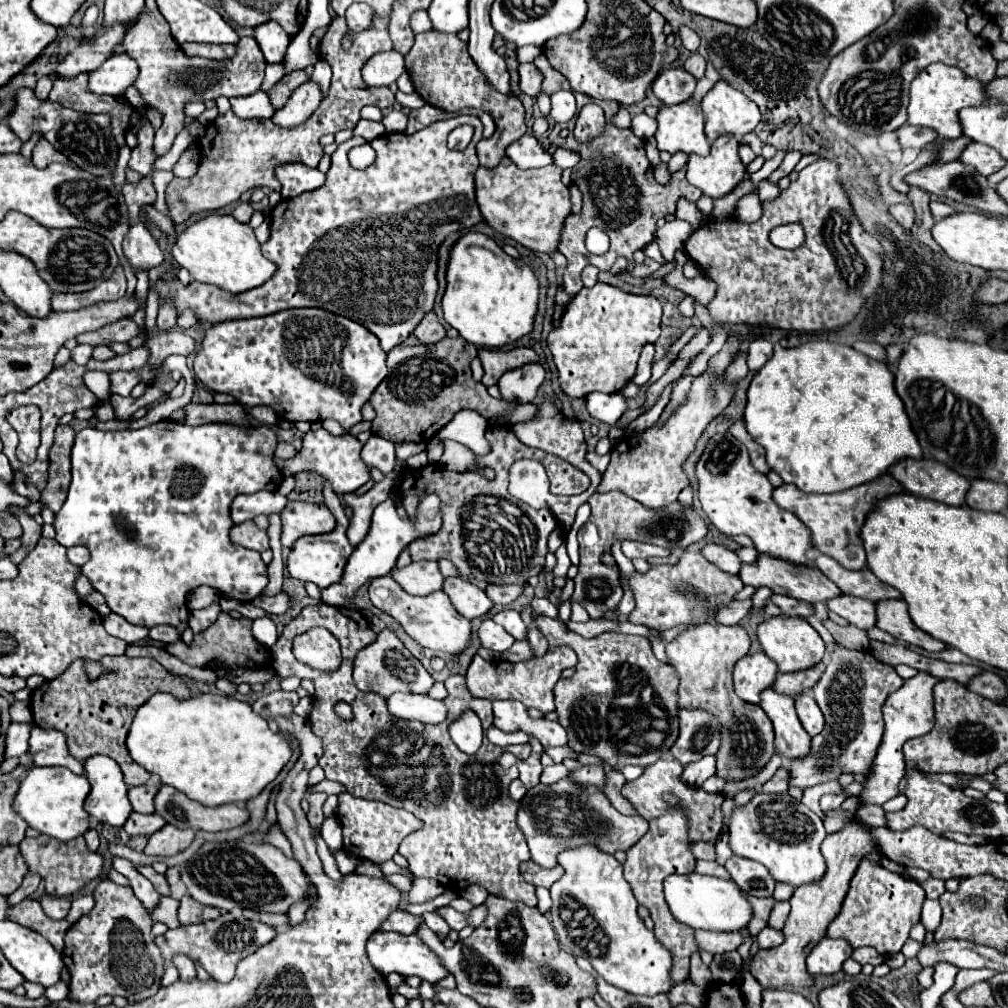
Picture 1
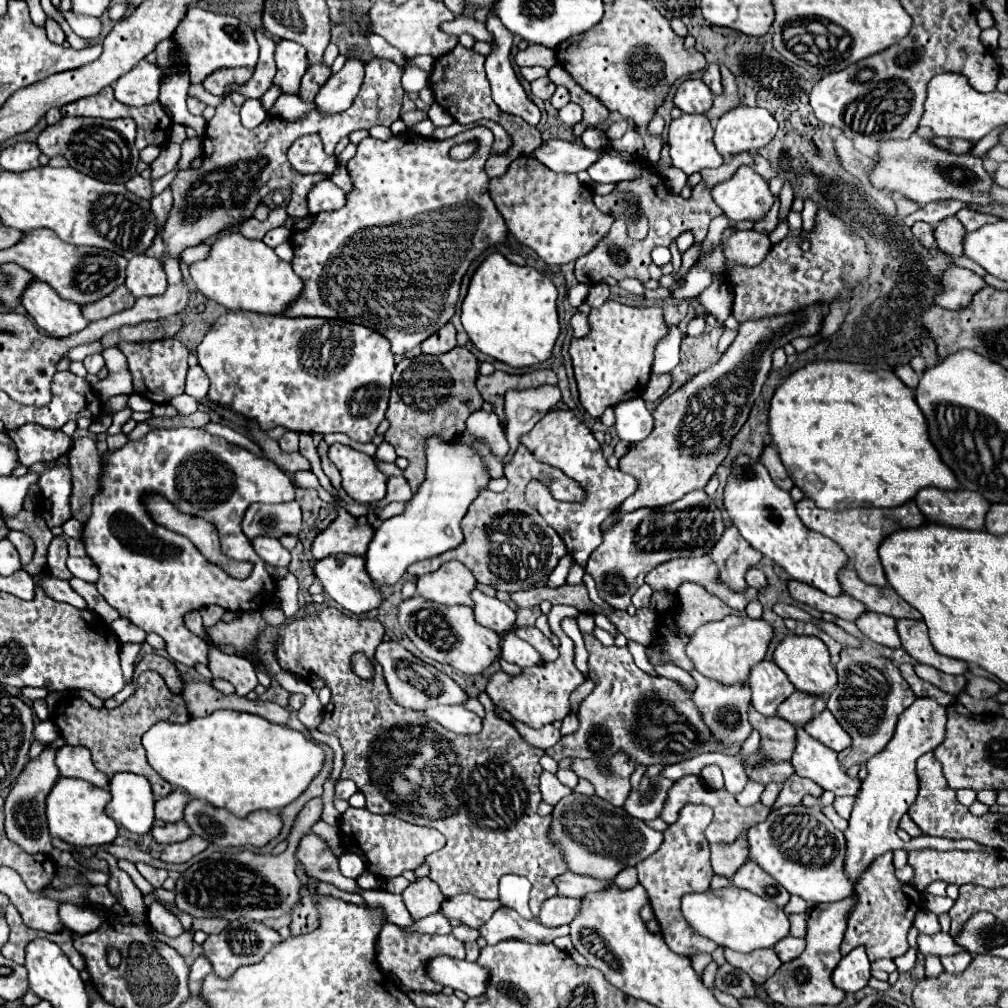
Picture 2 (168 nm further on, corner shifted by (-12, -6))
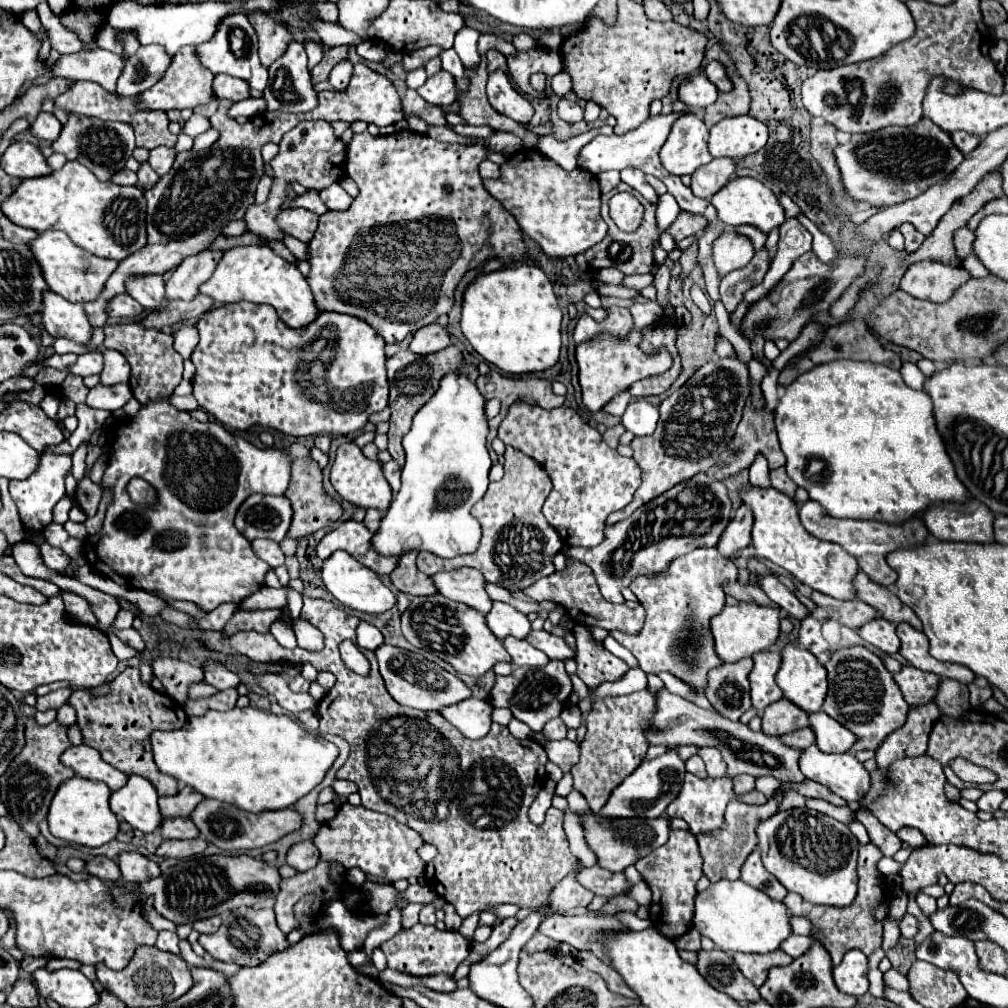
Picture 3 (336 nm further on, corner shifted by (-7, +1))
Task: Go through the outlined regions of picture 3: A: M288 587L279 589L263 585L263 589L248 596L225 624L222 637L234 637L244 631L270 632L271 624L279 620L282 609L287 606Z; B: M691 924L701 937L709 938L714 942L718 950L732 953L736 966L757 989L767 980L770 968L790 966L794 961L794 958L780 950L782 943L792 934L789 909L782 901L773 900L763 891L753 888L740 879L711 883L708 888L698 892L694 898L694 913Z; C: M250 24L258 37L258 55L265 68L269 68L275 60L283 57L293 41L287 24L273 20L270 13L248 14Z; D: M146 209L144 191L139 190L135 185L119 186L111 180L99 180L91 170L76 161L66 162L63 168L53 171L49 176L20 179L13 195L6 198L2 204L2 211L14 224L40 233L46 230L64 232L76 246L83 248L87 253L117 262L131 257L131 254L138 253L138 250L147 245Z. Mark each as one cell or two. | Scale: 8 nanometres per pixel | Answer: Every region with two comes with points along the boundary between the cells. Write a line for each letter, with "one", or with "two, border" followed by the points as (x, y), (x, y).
A: two, border (240, 606), (242, 609), (281, 609)
B: two, border (779, 950), (768, 953), (732, 953)
C: one
D: one

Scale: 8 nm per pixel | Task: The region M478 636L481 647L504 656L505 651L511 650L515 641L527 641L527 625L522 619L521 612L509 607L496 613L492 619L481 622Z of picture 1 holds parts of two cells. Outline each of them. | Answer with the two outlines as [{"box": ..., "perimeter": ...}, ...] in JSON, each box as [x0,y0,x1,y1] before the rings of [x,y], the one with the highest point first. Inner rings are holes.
[{"box":[492,607,527,641],"perimeter":[[[509,607],[496,613],[492,620],[510,633],[515,641],[527,641],[527,625],[522,619],[521,612]]]},{"box":[478,619,515,656],"perimeter":[[[485,619],[481,622],[478,636],[480,637],[481,647],[496,652],[500,656],[504,656],[505,651],[511,650],[515,639],[507,633],[500,625],[492,619]]]}]

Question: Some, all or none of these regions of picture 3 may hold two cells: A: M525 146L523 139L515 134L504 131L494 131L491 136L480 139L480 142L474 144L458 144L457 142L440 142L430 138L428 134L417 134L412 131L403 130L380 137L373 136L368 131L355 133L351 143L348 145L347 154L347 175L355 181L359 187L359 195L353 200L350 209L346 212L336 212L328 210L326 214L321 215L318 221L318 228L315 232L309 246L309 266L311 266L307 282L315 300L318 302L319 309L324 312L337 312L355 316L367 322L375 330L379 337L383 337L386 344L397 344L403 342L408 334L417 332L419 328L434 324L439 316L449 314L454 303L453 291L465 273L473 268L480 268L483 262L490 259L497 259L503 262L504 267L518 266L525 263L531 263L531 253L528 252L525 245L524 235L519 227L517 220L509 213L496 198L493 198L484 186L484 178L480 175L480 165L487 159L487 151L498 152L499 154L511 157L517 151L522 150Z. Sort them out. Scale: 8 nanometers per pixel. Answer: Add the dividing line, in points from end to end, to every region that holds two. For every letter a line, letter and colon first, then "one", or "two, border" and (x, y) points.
A: one

